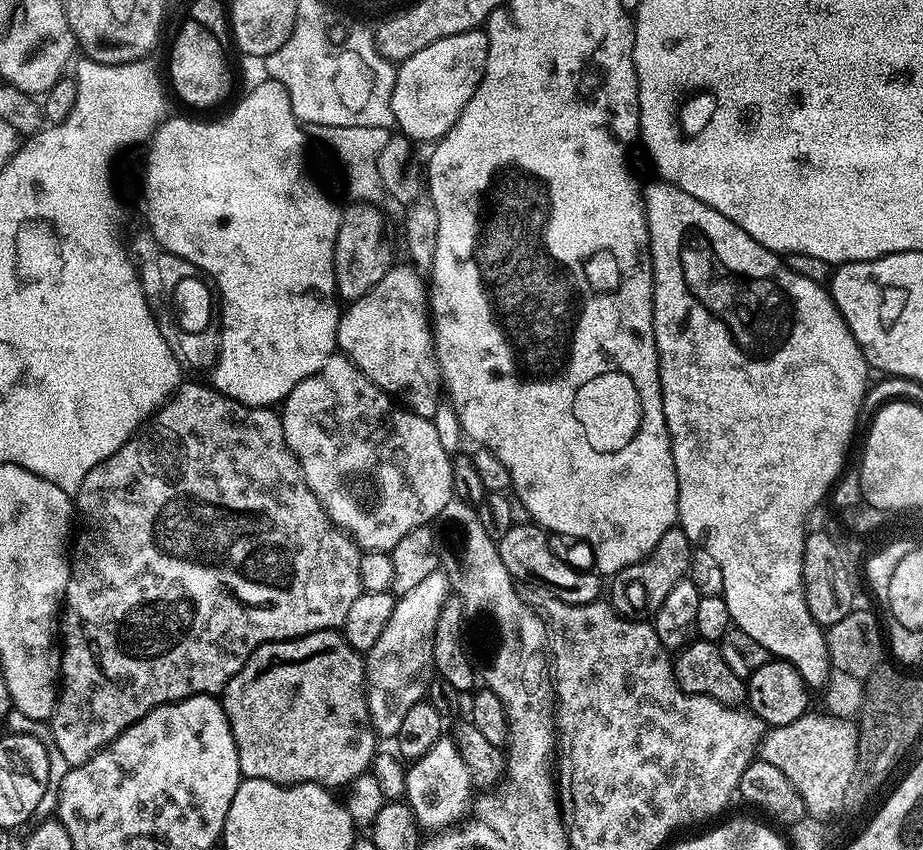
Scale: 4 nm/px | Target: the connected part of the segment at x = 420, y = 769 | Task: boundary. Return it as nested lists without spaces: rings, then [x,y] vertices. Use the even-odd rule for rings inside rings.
[[[441,737],[426,755],[409,763],[406,769],[406,802],[414,810],[417,820],[427,827],[429,824],[432,830],[440,830],[446,824],[444,816],[465,815],[474,796],[474,785],[470,770],[465,766],[453,739]]]

